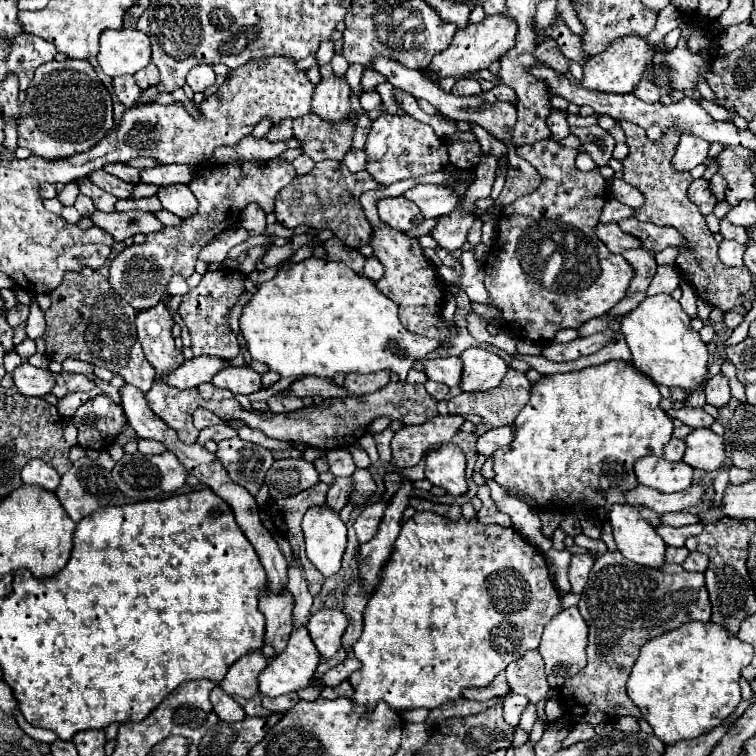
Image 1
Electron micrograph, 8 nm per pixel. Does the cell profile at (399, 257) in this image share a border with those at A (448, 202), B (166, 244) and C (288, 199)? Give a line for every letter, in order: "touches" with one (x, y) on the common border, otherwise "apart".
A: touches (428, 183)
B: apart
C: touches (365, 214)

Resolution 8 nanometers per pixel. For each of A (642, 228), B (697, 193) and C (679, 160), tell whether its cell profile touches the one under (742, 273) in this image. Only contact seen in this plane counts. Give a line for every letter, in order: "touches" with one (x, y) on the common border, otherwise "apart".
A: touches (671, 227)
B: touches (692, 201)
C: touches (672, 157)

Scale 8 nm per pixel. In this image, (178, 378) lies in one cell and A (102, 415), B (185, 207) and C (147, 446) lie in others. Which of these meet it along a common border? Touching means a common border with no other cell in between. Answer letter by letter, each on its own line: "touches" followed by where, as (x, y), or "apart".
A: apart
B: apart
C: apart

